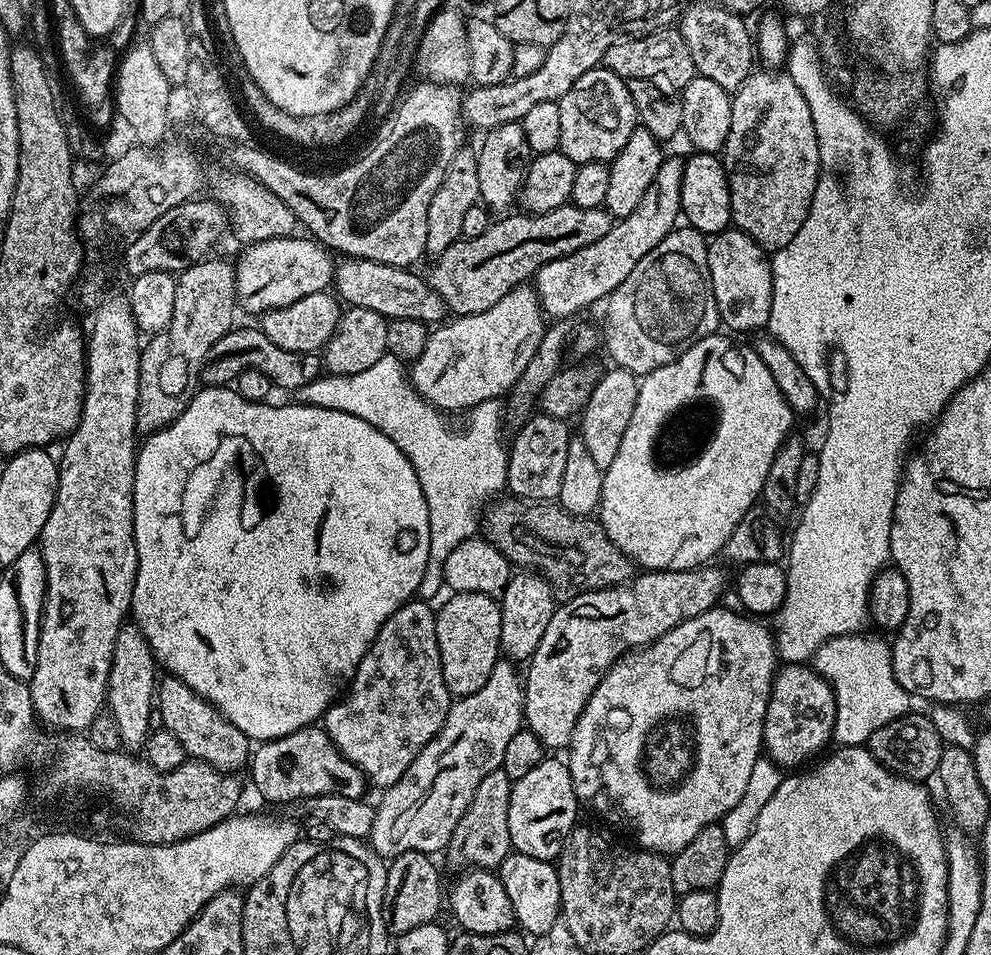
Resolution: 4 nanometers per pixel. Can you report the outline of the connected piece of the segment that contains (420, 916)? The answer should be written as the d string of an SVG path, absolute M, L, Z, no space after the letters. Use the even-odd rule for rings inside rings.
M404 852L400 856L391 857L387 865L386 890L384 891L384 918L388 926L389 933L393 937L406 934L406 930L415 930L418 926L426 926L437 919L436 916L442 912L442 905L446 900L445 885L440 885L440 872L436 869L436 864L431 855L426 852Z

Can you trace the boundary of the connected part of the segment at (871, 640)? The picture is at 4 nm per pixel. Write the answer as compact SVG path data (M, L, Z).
M863 631L851 632L849 636L830 638L812 655L810 664L820 675L830 681L836 691L838 724L848 735L852 746L867 745L870 734L894 718L907 716L913 707L913 697L898 682L892 665L892 649L883 635L864 636Z

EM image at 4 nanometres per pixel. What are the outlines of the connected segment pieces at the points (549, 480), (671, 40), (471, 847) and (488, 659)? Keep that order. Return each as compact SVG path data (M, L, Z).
M543 414L529 415L521 424L524 425L520 433L510 440L507 491L518 500L555 501L562 490L562 470L566 466L566 450L570 439L569 425Z
M675 27L661 28L643 38L616 38L611 41L602 61L603 67L629 80L652 80L668 90L683 90L697 76L689 47Z
M501 767L495 768L493 772L486 774L486 778L482 778L482 782L478 782L478 790L474 790L474 798L466 814L462 814L446 849L448 860L456 870L470 868L496 870L508 853L513 851L508 829L508 811L513 783Z
M457 592L449 597L436 612L438 654L442 658L442 678L446 678L448 691L459 698L482 690L496 661L501 659L502 614L499 603L486 594Z

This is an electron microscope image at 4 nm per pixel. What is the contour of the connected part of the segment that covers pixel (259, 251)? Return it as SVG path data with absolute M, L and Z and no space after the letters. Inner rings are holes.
M300 234L263 240L247 245L240 261L235 261L236 303L241 309L255 314L269 312L272 308L290 306L306 294L325 291L334 280L333 253L315 239L303 240Z

